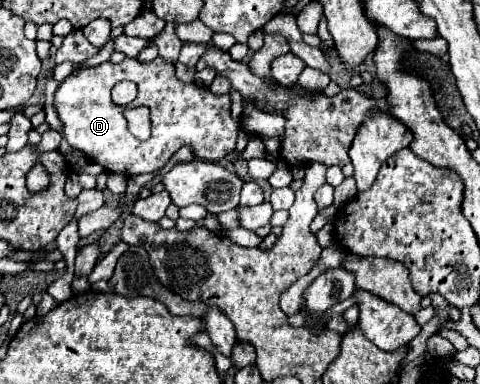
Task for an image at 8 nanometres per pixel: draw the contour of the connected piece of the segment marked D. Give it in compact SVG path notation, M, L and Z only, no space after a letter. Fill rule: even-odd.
M161 57L147 63L141 63L139 59L123 59L117 65L105 61L97 67L75 71L59 85L55 107L67 143L87 153L87 159L99 163L105 171L125 177L161 171L183 145L187 145L197 159L219 161L235 151L239 133L237 121L231 119L229 93L215 95L195 83L179 81L175 77L175 67ZM123 79L137 83L137 99L127 107L145 105L151 109L151 137L147 141L139 141L129 133L123 117L125 107L117 107L111 101L113 85Z

